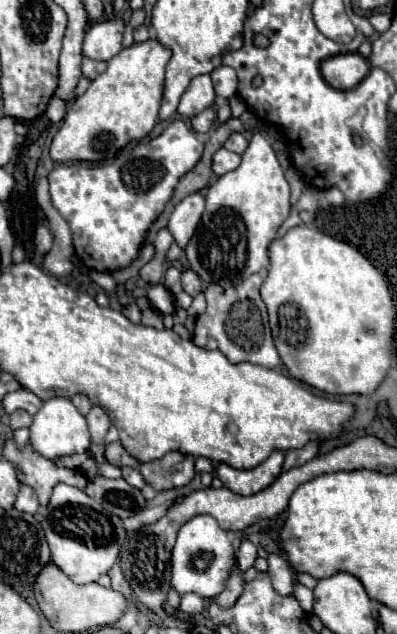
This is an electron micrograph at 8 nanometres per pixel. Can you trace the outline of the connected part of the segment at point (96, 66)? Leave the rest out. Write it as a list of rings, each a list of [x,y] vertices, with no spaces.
[[[83,59],[81,71],[83,71],[83,77],[87,77],[87,79],[95,79],[101,71],[105,71],[105,67],[107,67],[107,63],[93,61],[93,59]]]

